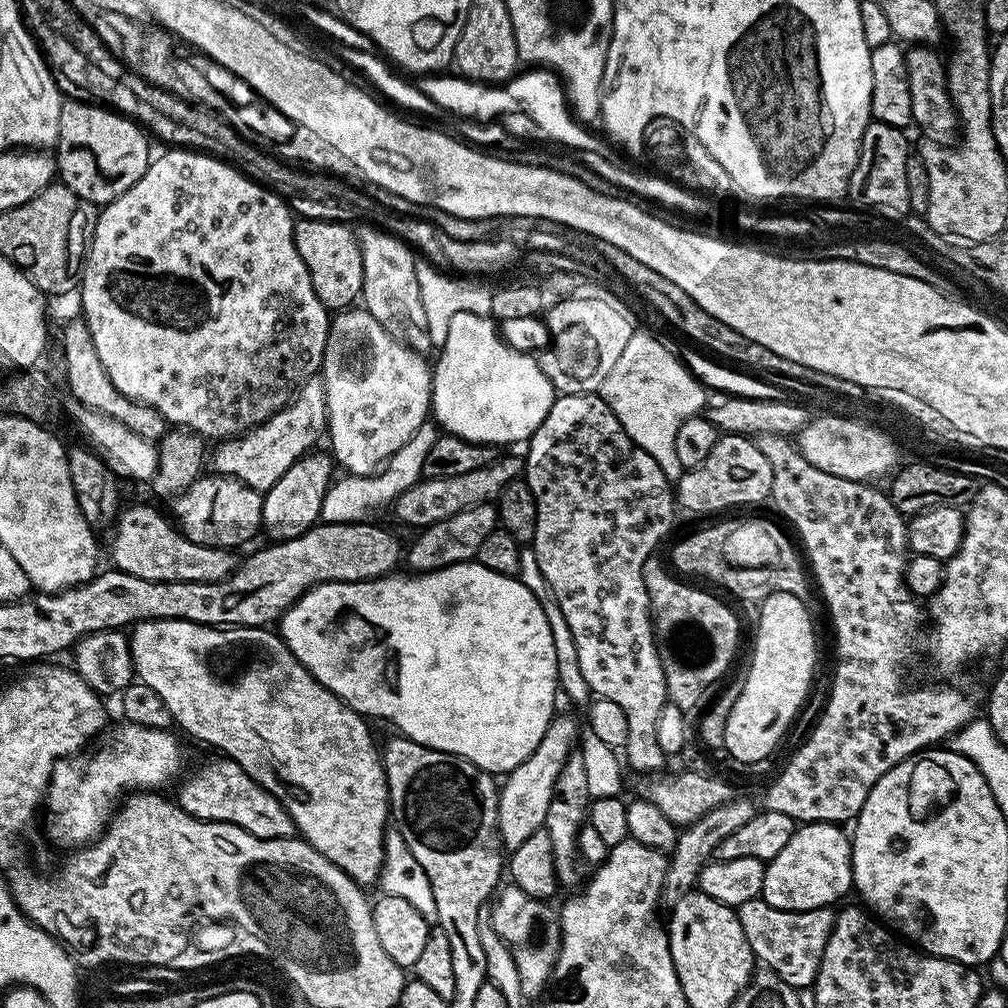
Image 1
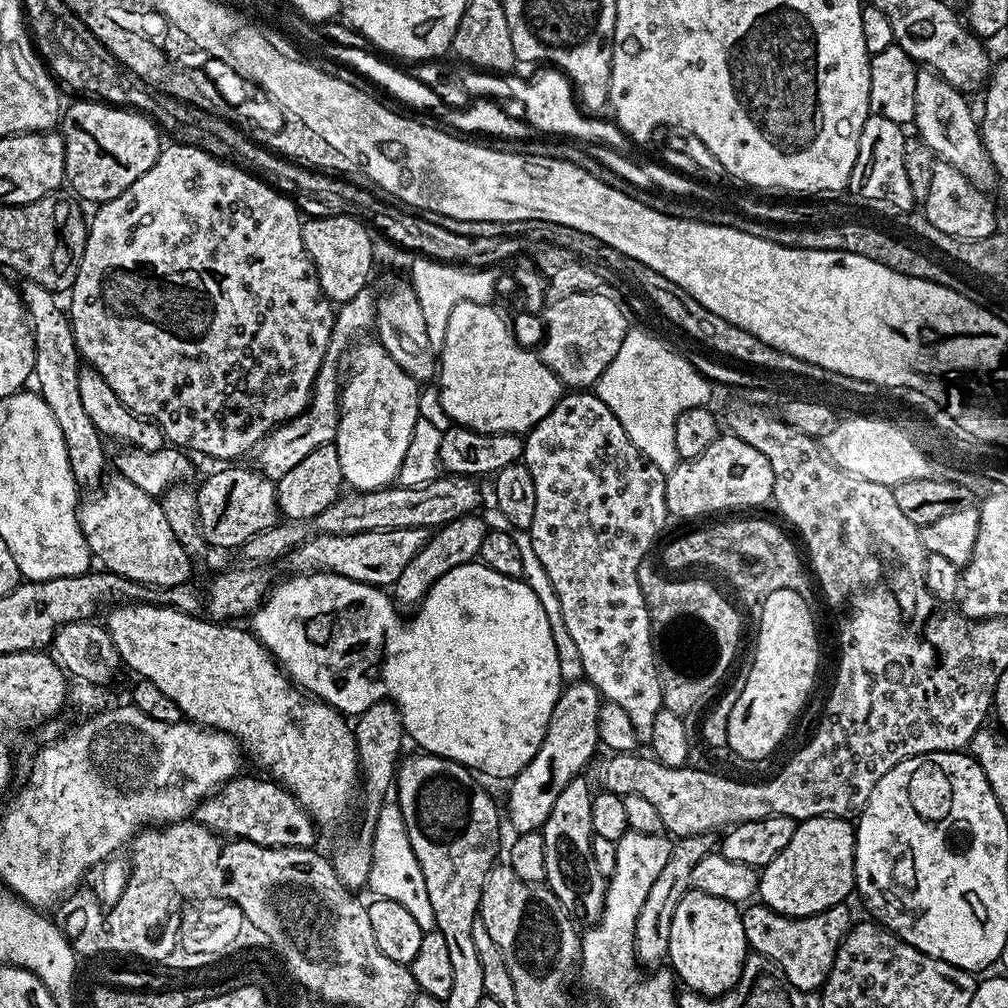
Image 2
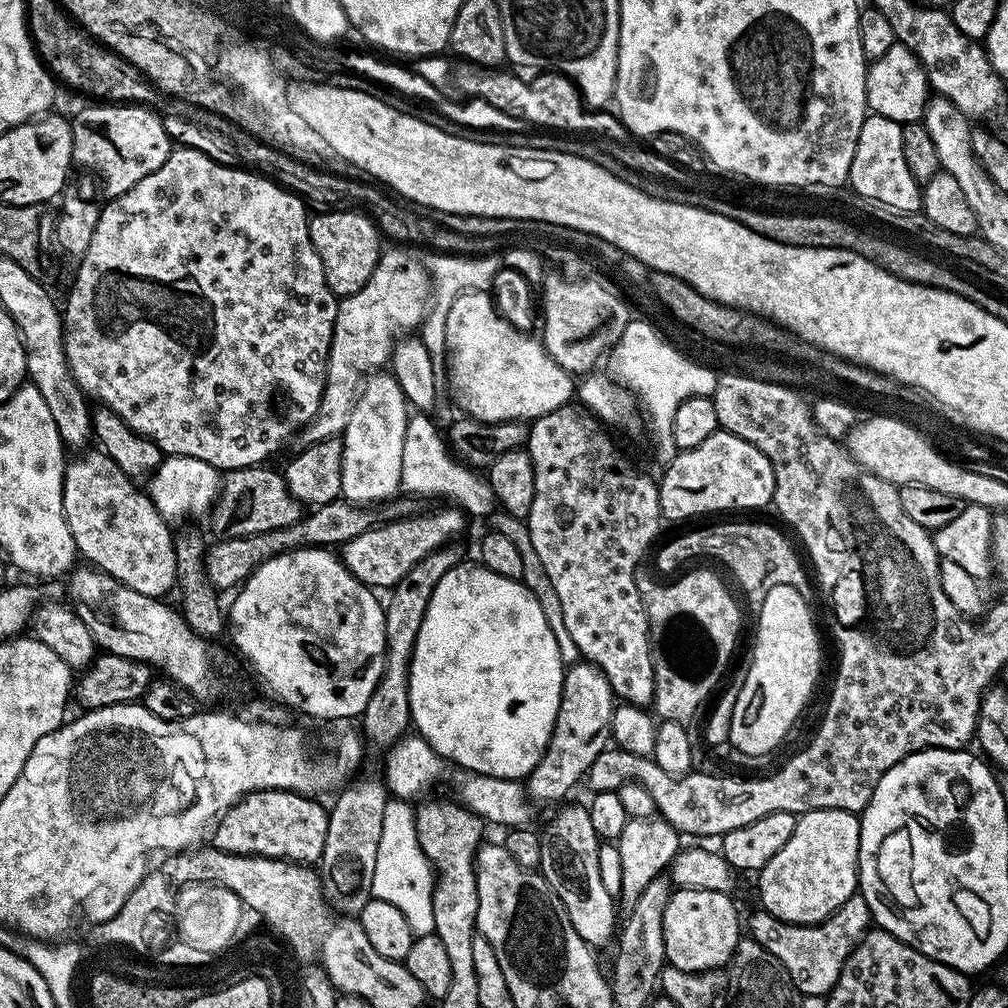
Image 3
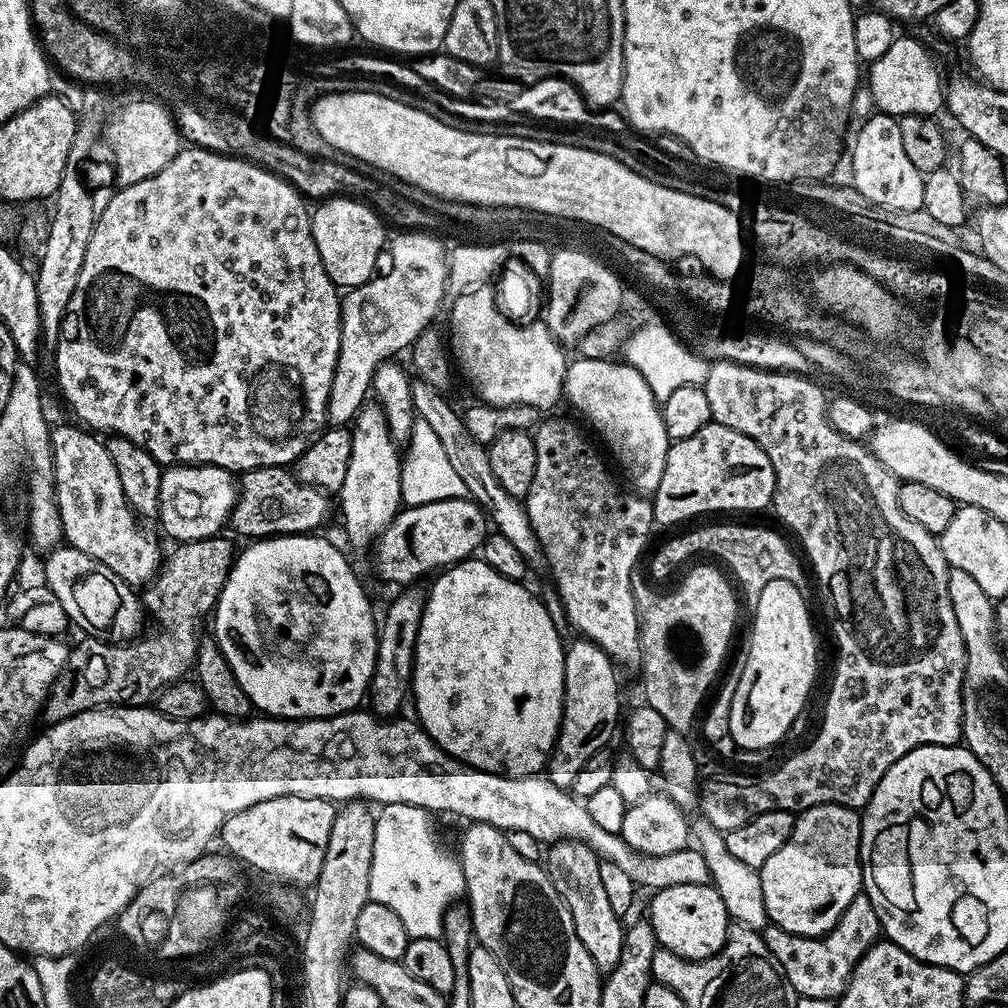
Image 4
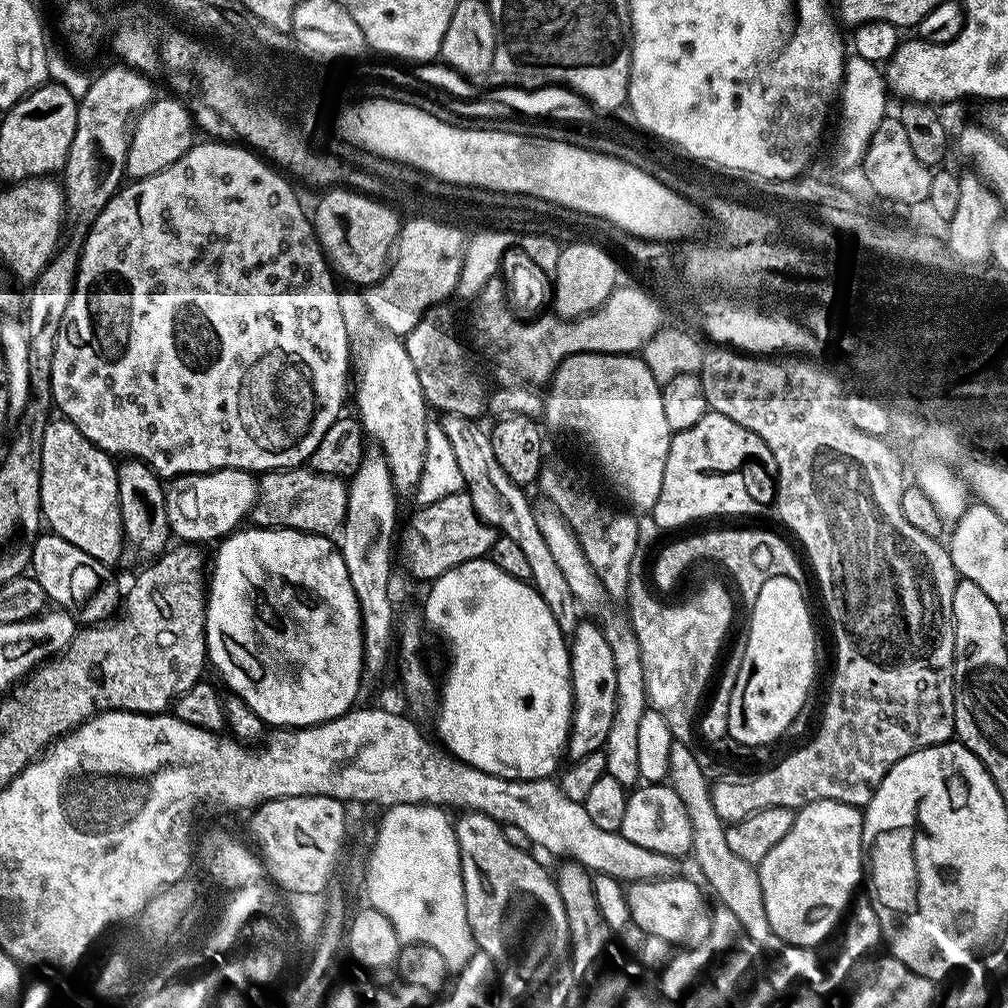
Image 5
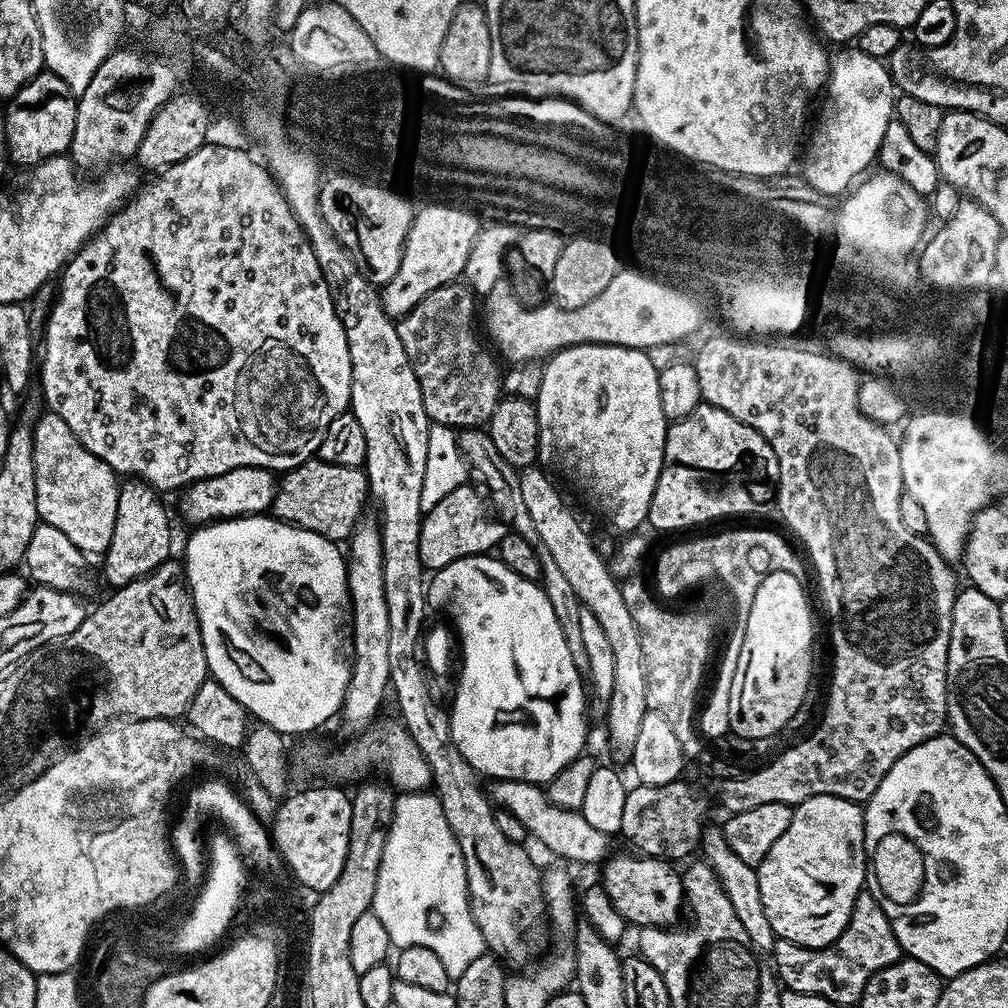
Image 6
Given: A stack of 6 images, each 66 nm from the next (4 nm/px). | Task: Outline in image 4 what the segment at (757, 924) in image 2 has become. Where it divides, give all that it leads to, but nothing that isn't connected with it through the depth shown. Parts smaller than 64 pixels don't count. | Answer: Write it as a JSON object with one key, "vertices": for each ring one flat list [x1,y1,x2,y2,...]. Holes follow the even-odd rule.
{"vertices":[[861,894,852,899,837,924,824,936,799,936,775,926,765,927,762,935,770,954,782,962,782,970,790,986,794,986,797,997,832,1002,848,989,848,979,854,966,862,954,866,954,866,950,881,939,882,929,874,902]]}

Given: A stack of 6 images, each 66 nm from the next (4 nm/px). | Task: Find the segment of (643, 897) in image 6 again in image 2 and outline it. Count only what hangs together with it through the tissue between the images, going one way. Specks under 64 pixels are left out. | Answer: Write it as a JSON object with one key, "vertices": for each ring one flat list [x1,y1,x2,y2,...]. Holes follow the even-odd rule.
{"vertices":[[689,890,678,902,670,923,669,950,666,957,675,979,684,983,683,987,689,992,696,992,699,996,715,998,730,991,738,982,744,969,744,959,750,954,746,930,742,930,741,909,735,904,726,902,722,898,714,898,714,894,706,894]]}

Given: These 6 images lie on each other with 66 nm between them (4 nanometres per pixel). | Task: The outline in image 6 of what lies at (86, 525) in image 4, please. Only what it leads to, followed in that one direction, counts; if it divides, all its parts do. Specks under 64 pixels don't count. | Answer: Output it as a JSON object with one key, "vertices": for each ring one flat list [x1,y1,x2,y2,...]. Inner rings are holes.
{"vertices":[[51,410,45,411,37,422,33,448,39,519,50,526,58,526,58,530,86,554,103,554,110,546,114,518,118,514,117,472,106,466,102,458,90,454,90,450,74,438,74,430]]}

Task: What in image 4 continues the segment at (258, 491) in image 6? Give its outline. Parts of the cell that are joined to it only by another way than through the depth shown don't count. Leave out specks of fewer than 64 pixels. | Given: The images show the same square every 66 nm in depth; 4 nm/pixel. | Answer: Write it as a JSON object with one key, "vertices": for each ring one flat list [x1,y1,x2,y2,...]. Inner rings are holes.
{"vertices":[[178,464,163,469,164,477,160,487,160,515,158,523,164,527,168,536,173,536,173,541,205,540,211,536,219,536,225,531,232,515,232,507,236,504,238,480,226,468,219,468,213,464]]}

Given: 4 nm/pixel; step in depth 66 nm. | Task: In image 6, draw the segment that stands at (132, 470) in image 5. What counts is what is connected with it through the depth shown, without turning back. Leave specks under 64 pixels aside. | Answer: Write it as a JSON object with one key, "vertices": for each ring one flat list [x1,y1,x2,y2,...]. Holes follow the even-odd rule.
{"vertices":[[128,478,120,484,118,514,114,518,114,534,110,546,102,554,104,580,115,590,150,575,173,555,172,524,164,509,161,493,151,488,145,480]]}

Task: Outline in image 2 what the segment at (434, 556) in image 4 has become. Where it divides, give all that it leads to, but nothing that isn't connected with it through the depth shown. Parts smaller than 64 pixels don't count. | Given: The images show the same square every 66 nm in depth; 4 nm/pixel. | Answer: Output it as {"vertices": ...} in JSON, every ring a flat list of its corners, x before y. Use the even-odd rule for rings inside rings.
{"vertices":[[427,528,410,530,370,530,362,534,322,534,311,536,286,556,286,563,296,574,333,572,363,584,390,586,402,574,410,558,422,550,430,535]]}

